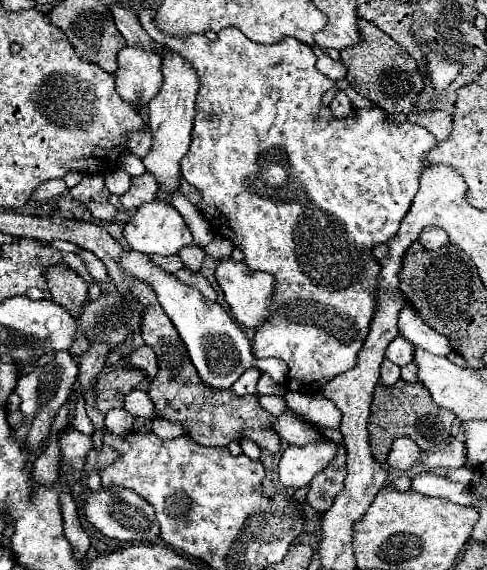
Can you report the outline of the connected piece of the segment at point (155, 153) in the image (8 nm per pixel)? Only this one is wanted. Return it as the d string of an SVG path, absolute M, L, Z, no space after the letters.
M163 48L161 54L161 72L163 72L163 84L159 88L159 94L147 104L149 108L149 130L153 134L153 148L143 158L145 168L155 174L159 182L159 196L157 200L169 202L169 196L175 188L179 188L181 170L179 160L187 154L189 142L191 142L191 130L193 130L193 116L195 116L195 96L201 86L193 66L177 52Z

